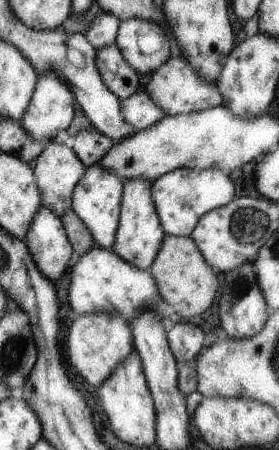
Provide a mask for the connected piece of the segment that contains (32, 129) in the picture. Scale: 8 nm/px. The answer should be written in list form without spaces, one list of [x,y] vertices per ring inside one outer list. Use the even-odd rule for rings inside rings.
[[[51,68],[37,73],[37,82],[35,82],[35,89],[33,95],[29,100],[29,106],[25,110],[25,114],[21,116],[21,126],[23,130],[37,142],[43,143],[43,140],[49,138],[64,136],[69,123],[71,122],[73,111],[73,92],[67,86],[67,82],[63,80],[63,76],[59,78]]]

